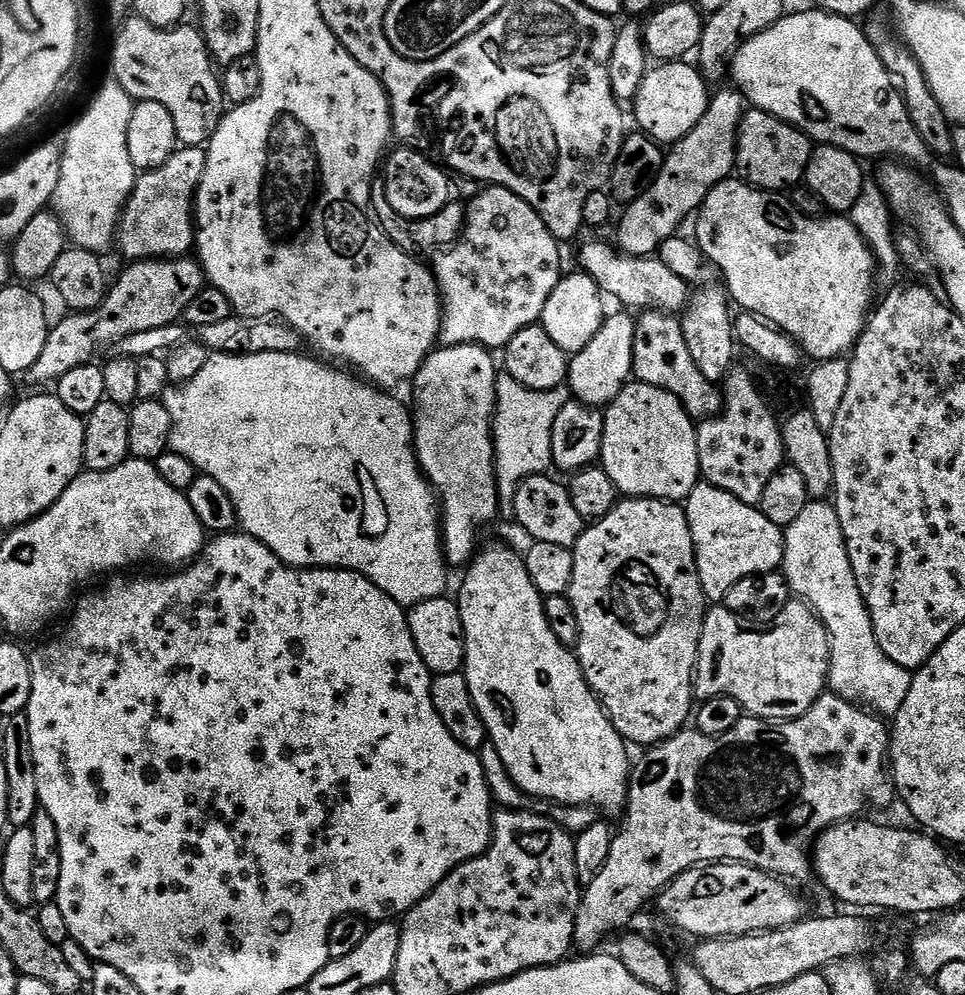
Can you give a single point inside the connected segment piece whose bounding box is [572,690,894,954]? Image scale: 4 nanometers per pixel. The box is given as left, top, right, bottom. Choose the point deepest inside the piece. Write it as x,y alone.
760,794

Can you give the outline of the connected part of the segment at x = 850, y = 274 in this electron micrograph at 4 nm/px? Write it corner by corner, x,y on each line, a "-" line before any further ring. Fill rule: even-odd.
729,178
710,190
695,213
695,220
695,245
718,269
719,275
724,275
723,283
729,297
735,303
737,300
743,311
753,312
755,316
775,324
807,355
809,352
813,361
835,360
851,353
873,311
872,287
878,281
876,256
868,249
867,242
862,234
858,234
851,219
832,214
811,220
792,205
787,195
753,188
740,178

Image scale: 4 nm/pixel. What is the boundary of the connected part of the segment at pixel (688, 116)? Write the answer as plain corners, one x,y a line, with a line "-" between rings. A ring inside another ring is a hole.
674,60
649,67
634,99
635,127
661,146
671,146
686,138
686,134
702,122
702,114
706,114
708,109
709,81
695,63
688,63
692,62

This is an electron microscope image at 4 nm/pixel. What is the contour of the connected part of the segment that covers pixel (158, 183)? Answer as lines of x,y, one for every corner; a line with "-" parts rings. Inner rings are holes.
180,146
162,166
137,175
118,229
118,248
120,244
125,261
184,258
193,251
196,242
194,205
202,174
206,174
205,149

